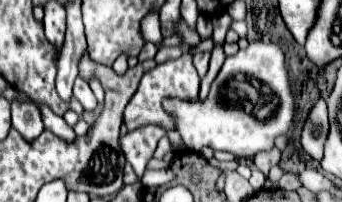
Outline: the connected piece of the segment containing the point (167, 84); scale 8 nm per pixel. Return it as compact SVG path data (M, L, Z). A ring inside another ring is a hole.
M183 53L179 59L165 61L143 75L137 93L133 95L133 99L125 107L123 123L125 123L127 131L133 131L133 129L143 127L143 125L151 125L151 123L169 131L169 129L173 129L173 121L169 121L169 117L165 115L165 111L161 107L161 99L169 97L169 95L179 97L179 99L195 99L197 93L199 93L199 75L191 63L191 55Z

